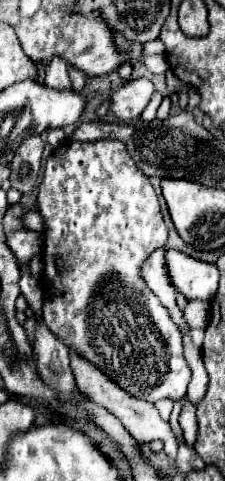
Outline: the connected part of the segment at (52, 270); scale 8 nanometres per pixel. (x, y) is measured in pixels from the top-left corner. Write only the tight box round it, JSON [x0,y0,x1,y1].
[38,140,192,402]

